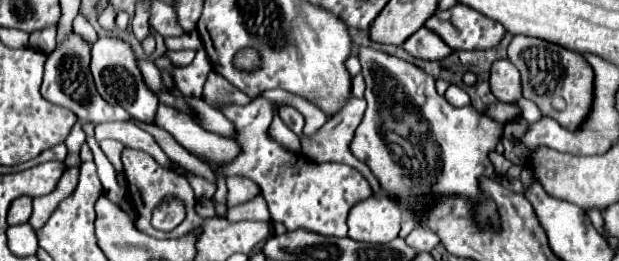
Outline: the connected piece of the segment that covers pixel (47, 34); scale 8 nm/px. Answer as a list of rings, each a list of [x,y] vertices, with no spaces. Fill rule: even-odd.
[[[56,26],[35,31],[30,34],[28,46],[34,50],[48,54],[56,46],[56,38],[54,38],[54,33],[56,32]]]

